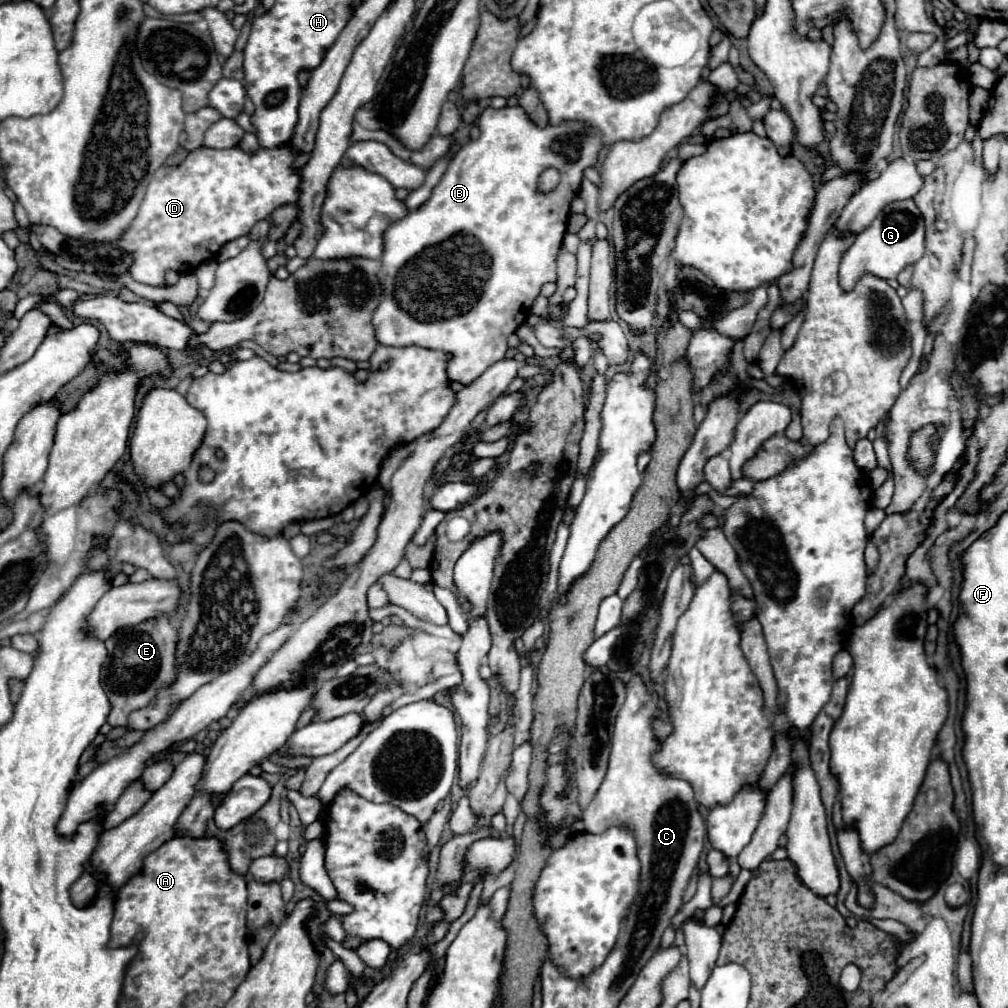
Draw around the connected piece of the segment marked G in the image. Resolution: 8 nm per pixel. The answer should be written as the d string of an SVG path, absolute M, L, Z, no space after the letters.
M914 199L894 201L886 205L884 211L878 213L878 217L864 231L858 233L854 245L844 253L840 263L840 285L842 289L850 291L864 273L872 273L882 279L896 279L906 265L916 263L924 255L924 247L926 227Z

